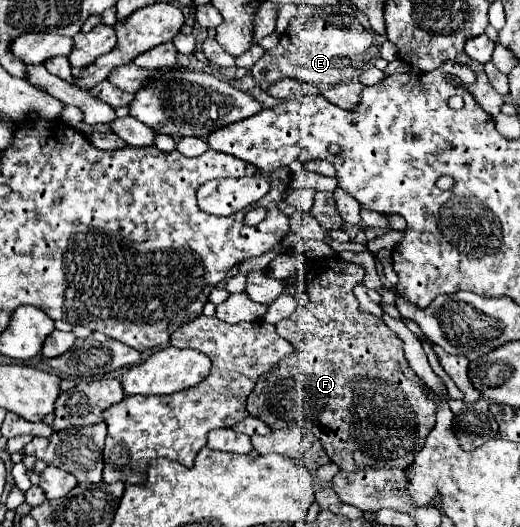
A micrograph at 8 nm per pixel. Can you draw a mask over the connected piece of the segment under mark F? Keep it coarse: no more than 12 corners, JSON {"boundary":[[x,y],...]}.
{"boundary":[[325,258],[251,416],[313,420],[339,468],[405,468],[435,426],[401,340]]}

